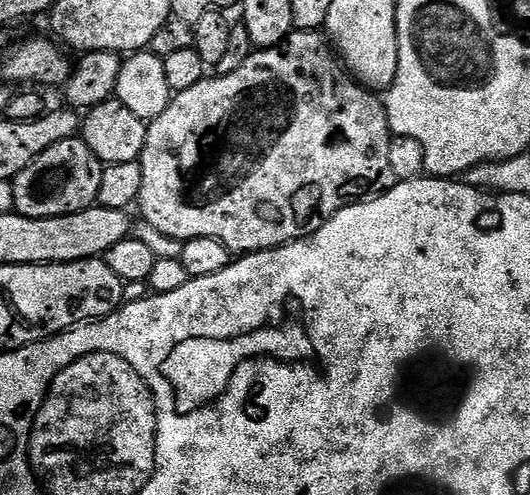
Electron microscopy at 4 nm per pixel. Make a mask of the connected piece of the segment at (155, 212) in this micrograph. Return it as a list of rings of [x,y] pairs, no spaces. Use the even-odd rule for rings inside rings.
[[[294,30],[279,46],[267,50],[255,49],[236,68],[236,72],[207,76],[200,84],[192,84],[184,92],[174,94],[168,108],[160,112],[146,127],[146,139],[142,157],[138,159],[142,182],[140,196],[136,203],[141,221],[147,222],[166,236],[174,237],[180,242],[193,238],[211,238],[220,240],[235,255],[252,254],[256,250],[274,250],[295,238],[307,238],[317,232],[321,226],[336,212],[345,206],[364,202],[368,198],[377,198],[386,190],[391,190],[396,181],[394,162],[390,159],[390,141],[392,135],[386,119],[383,99],[365,86],[358,85],[344,69],[343,63],[336,57],[331,43],[321,33],[312,30]]]

